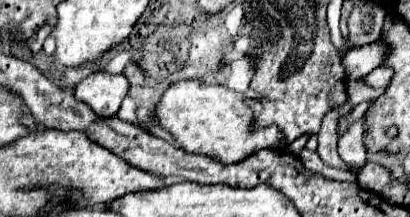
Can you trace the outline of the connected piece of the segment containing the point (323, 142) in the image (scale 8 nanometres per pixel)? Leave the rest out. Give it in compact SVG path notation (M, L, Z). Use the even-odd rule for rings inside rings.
M333 107L325 117L323 117L323 123L321 123L321 129L319 129L319 157L325 165L329 167L337 167L337 169L343 169L343 171L349 171L351 165L347 165L339 153L337 153L337 121L339 121L339 113L337 113L337 107Z

